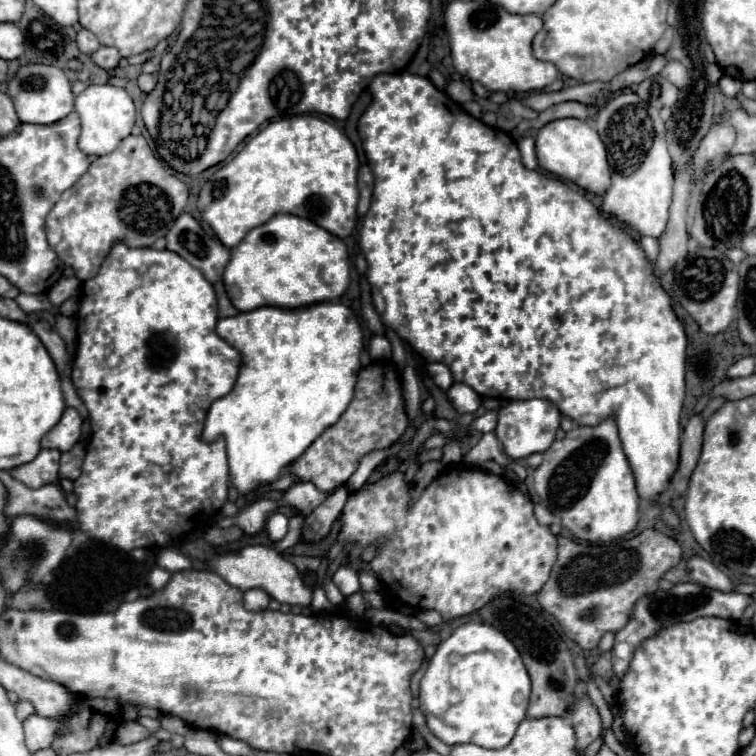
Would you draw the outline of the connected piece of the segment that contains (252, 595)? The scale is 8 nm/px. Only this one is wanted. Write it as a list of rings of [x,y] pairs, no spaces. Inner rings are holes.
[[[248,589],[244,591],[244,607],[248,611],[262,611],[268,609],[270,597],[262,589]]]

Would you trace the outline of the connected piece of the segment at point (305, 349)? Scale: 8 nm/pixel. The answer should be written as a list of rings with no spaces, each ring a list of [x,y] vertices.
[[[324,301],[298,309],[258,307],[248,313],[220,319],[216,333],[242,353],[242,367],[234,389],[212,403],[202,439],[214,441],[220,435],[226,439],[230,481],[240,495],[244,495],[260,483],[278,479],[286,465],[290,465],[294,457],[300,457],[324,429],[334,425],[346,411],[354,397],[354,385],[360,371],[362,329],[348,305]]]

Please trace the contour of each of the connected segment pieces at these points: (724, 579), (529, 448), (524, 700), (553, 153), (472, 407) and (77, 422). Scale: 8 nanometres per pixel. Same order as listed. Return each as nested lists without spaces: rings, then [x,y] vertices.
[[[692,557],[688,561],[688,573],[696,583],[702,583],[704,587],[724,591],[724,593],[734,591],[734,583],[730,581],[730,577],[726,573],[722,573],[716,565],[712,565],[710,561],[706,561],[702,557]]]
[[[526,399],[526,401],[510,401],[498,411],[496,435],[504,445],[504,451],[512,459],[528,457],[532,453],[544,453],[552,441],[556,439],[556,431],[560,427],[560,411],[548,399]]]
[[[468,621],[460,625],[446,641],[436,647],[428,671],[420,681],[420,709],[426,715],[428,729],[446,745],[476,743],[488,749],[506,747],[522,719],[526,717],[530,699],[530,675],[514,643],[496,627],[482,621]]]
[[[556,119],[536,133],[536,157],[544,171],[576,183],[590,193],[604,193],[610,187],[610,165],[606,147],[594,127],[582,119]]]
[[[454,383],[450,389],[448,389],[448,399],[452,401],[454,409],[460,413],[460,415],[466,415],[466,413],[476,413],[478,407],[482,405],[482,397],[478,393],[474,393],[474,389],[466,383]]]
[[[66,407],[62,419],[42,437],[42,447],[70,451],[82,435],[82,417],[74,407]]]

